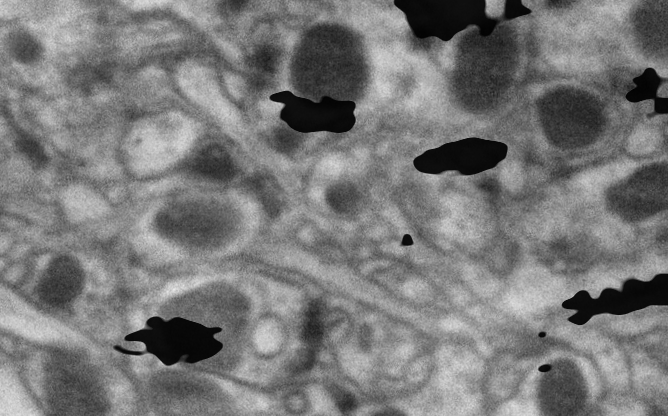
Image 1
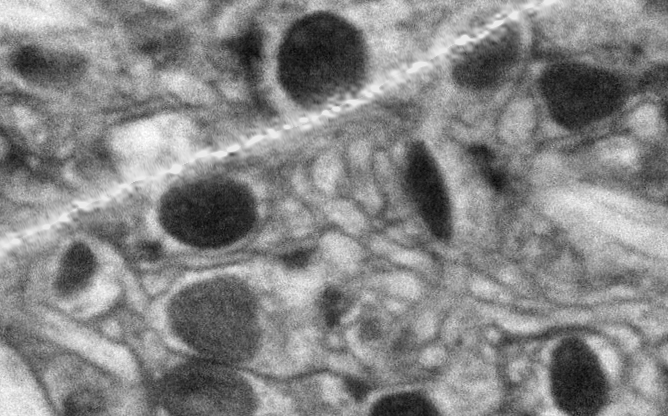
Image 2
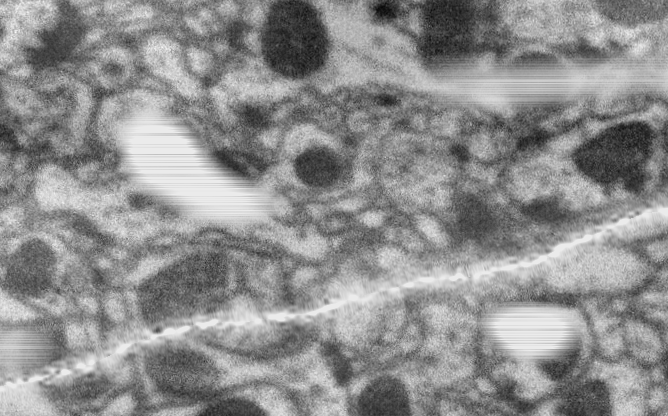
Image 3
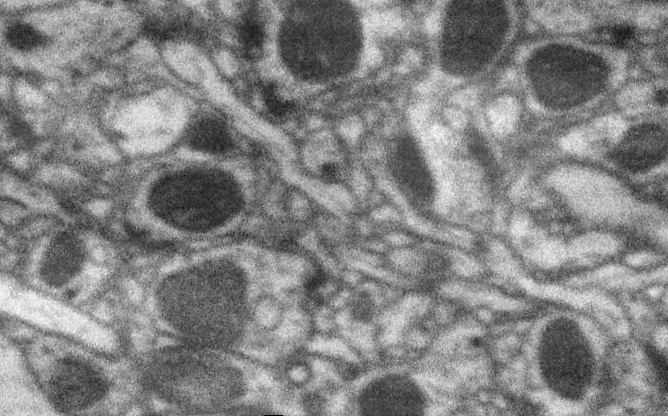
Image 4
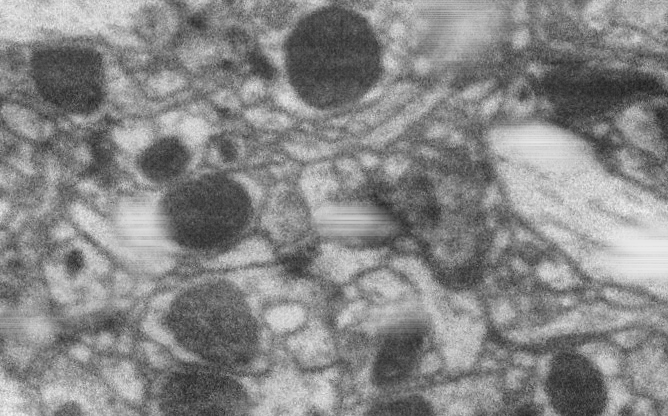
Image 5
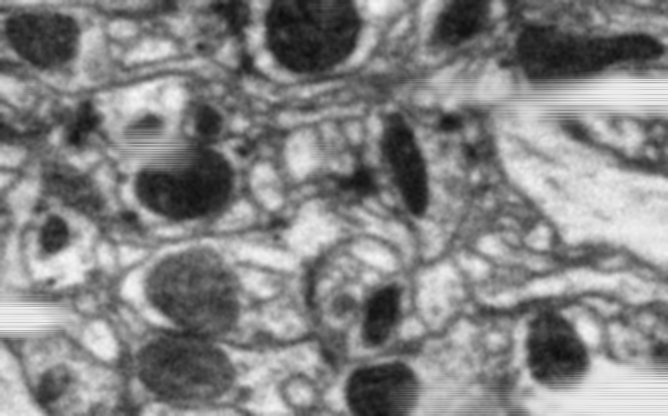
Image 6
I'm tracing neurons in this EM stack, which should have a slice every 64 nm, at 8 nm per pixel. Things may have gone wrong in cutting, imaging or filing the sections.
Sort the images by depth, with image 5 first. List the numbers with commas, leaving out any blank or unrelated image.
5, 6, 2, 4, 1, 3

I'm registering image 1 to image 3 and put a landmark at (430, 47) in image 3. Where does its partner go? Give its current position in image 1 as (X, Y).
(465, 79)

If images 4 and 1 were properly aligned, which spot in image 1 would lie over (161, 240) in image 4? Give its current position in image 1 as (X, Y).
(164, 262)

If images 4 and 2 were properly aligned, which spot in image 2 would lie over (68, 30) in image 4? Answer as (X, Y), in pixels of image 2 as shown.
(68, 52)

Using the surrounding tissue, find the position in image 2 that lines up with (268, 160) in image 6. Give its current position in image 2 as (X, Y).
(292, 189)

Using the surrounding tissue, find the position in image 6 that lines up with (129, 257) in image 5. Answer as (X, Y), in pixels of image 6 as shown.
(111, 226)

